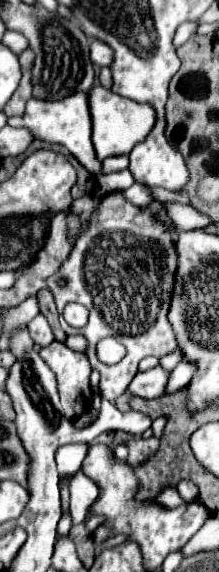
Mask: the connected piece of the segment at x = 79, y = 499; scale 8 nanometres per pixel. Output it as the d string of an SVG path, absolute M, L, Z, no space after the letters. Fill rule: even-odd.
M78 470L78 474L74 474L70 480L72 524L80 524L86 518L86 512L96 498L98 498L98 486L82 470Z

